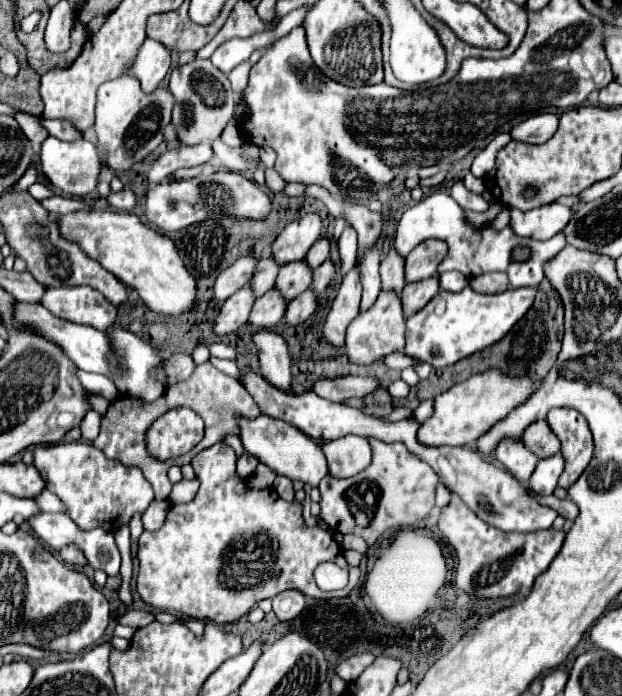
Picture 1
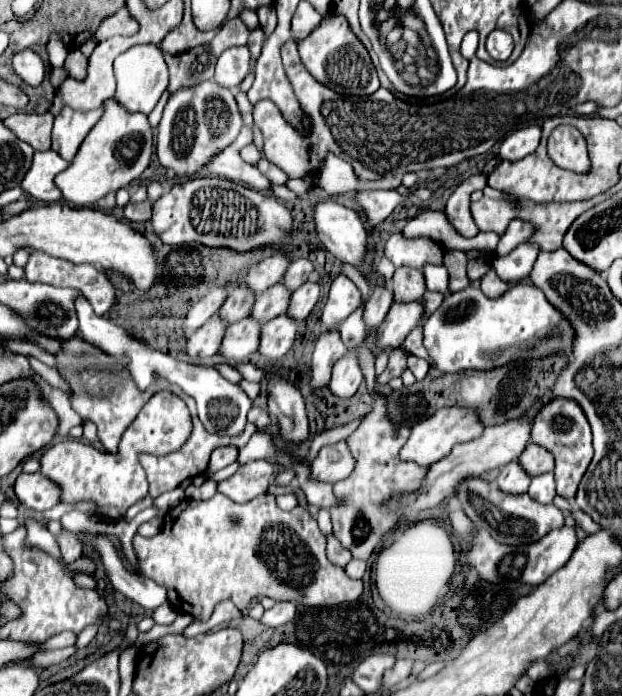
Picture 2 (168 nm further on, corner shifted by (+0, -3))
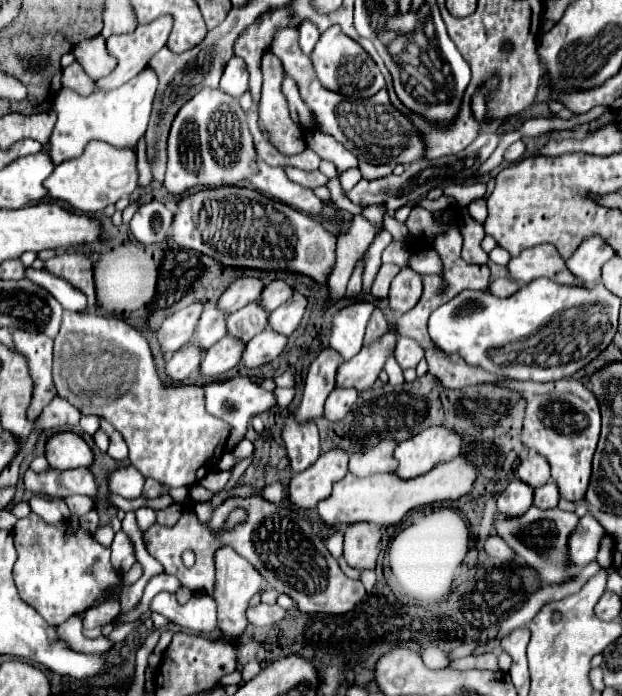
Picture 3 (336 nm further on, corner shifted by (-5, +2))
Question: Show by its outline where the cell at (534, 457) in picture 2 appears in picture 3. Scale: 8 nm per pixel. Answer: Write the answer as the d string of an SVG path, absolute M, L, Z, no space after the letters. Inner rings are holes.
M530 454L516 470L516 476L528 484L530 488L538 488L542 484L546 484L550 480L550 466L546 464L546 460L542 460L542 456L538 454Z

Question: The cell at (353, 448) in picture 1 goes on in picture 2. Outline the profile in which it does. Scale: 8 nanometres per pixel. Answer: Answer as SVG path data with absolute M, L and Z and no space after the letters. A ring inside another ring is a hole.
M339 441L335 445L325 445L319 449L317 457L313 459L313 477L325 483L337 483L351 475L355 469L355 457L351 455L345 441Z

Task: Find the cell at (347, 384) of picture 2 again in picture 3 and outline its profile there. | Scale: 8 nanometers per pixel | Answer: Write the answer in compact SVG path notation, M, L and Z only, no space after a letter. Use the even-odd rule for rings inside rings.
M334 388L326 400L324 418L330 422L340 422L348 414L356 398L358 398L358 392L354 392L354 388Z

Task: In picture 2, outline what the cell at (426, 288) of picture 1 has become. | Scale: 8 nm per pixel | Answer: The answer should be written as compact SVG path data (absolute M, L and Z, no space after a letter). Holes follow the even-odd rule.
M395 301L379 327L379 347L399 347L405 337L421 323L425 313L423 301L409 301L399 303Z

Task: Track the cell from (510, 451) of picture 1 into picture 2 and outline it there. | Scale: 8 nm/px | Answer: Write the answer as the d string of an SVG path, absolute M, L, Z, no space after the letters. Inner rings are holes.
M517 459L509 461L497 477L497 485L507 491L507 493L525 493L529 487L529 473L525 473L525 469L521 467L521 463Z

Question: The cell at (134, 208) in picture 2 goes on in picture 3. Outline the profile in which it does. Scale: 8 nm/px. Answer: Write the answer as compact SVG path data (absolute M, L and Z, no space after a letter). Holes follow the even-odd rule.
M152 200L136 210L130 222L130 232L142 244L160 244L168 238L172 220L174 212L168 210L162 202Z

